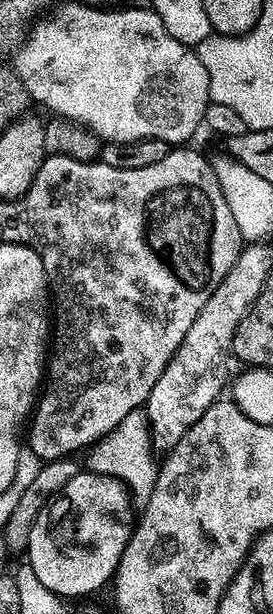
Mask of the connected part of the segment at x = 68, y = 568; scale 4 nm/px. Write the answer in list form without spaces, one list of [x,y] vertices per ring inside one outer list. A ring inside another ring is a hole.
[[[88,470],[78,471],[71,482],[63,485],[60,492],[49,499],[35,518],[35,526],[31,526],[27,549],[27,563],[35,570],[36,577],[47,590],[60,598],[89,596],[112,581],[119,566],[119,558],[135,527],[135,508],[133,512],[132,502],[131,493],[124,481],[116,476],[104,476]]]

